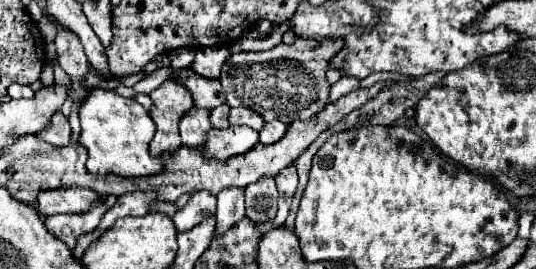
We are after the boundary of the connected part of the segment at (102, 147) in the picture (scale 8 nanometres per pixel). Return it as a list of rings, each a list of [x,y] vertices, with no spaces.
[[[93,88],[79,110],[81,136],[79,144],[87,148],[87,170],[91,174],[115,174],[121,178],[139,178],[159,174],[163,170],[160,156],[151,157],[149,142],[155,134],[155,124],[149,112],[133,98],[123,98],[113,90]]]

